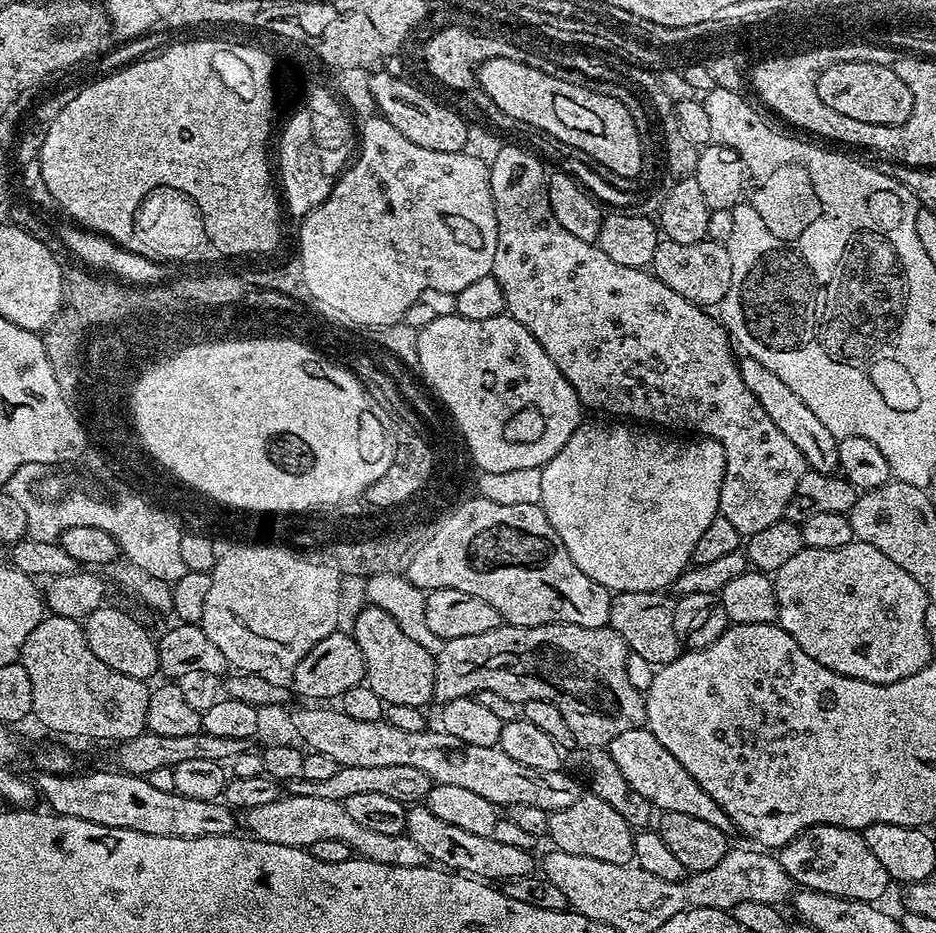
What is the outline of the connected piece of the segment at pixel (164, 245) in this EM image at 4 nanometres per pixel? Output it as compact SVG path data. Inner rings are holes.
M160 183L145 189L140 200L136 201L131 217L134 218L133 224L129 225L127 236L119 244L134 254L157 262L185 260L188 264L227 259L227 249L220 248L216 240L212 240L212 233L208 232L207 219L202 218L200 200L187 189L180 188L180 185ZM160 192L180 192L180 200L176 200L176 204L164 204L164 200L160 200ZM148 200L160 200L160 204L148 204Z

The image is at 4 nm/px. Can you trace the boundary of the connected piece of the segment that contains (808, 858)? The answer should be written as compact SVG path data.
M833 824L804 828L791 842L778 849L778 859L782 870L790 874L793 885L838 898L867 904L880 902L890 885L890 877L882 862L878 862L870 846L866 846L863 835L854 828Z

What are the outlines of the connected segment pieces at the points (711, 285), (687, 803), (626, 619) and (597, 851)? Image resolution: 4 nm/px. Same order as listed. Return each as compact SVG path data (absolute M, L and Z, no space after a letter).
M662 238L658 246L654 246L650 271L658 278L658 282L670 286L674 294L682 294L682 298L705 310L715 309L723 302L730 290L730 278L734 278L727 244L719 244L707 238L698 242L674 242Z
M647 727L618 734L607 749L614 762L618 762L618 770L622 770L626 782L630 782L638 794L644 795L652 803L653 809L661 813L691 814L693 818L702 818L702 822L710 822L710 826L718 826L718 830L726 833L733 831L732 819L724 813L722 806L718 806L718 802L714 802L714 798L702 790L700 783L686 771L682 762L678 762L678 758L674 758L674 754L670 754L670 750L666 750L666 746L662 746L662 742L658 742Z
M667 591L658 592L618 592L610 602L608 624L626 642L629 652L646 658L653 666L663 666L674 662L682 655L678 633L674 630L674 606L676 600Z
M581 794L574 806L558 810L548 817L549 830L547 839L552 839L559 851L566 854L578 854L582 858L598 858L598 862L611 864L630 864L634 860L634 829L628 825L626 818L613 810L602 798L591 794Z

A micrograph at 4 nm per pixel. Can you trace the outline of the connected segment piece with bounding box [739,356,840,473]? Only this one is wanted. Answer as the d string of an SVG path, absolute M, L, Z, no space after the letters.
M744 356L739 361L739 366L746 388L758 398L762 410L770 414L774 426L778 426L778 430L782 430L782 434L786 434L786 438L798 446L805 465L814 472L835 473L840 467L836 448L838 437L826 430L826 425L819 420L818 414L814 414L814 410L810 410L810 406L806 406L806 402L802 402L802 398L798 398L798 394L794 394L794 390L790 390L790 386L786 386L778 374L774 374L774 370L766 370L766 366L762 366L762 362L753 356Z

